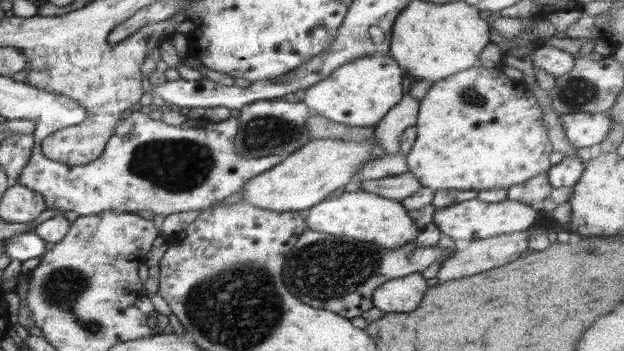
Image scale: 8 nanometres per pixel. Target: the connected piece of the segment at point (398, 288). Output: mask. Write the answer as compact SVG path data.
M416 272L380 284L372 294L372 301L374 307L386 313L410 313L420 305L426 289L426 278L422 272Z

